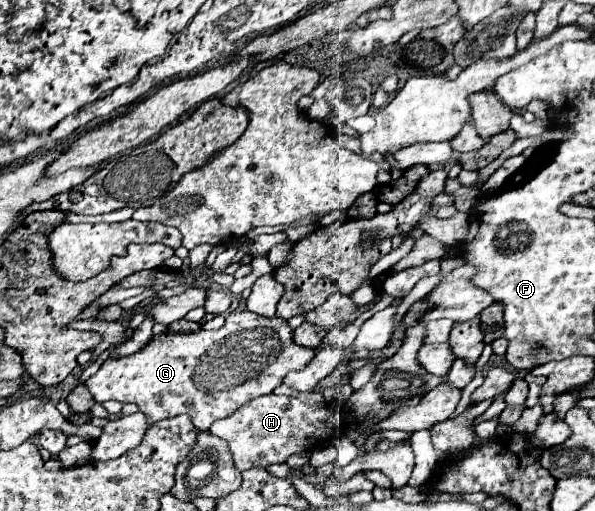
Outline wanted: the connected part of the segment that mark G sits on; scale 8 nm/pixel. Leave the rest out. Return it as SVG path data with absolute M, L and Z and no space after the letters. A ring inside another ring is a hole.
M251 311L231 313L225 319L225 325L217 331L201 329L197 333L161 333L151 337L151 341L139 349L137 353L125 357L109 357L103 361L99 371L85 381L85 387L93 393L97 403L105 403L109 399L117 399L121 403L129 401L139 405L141 411L147 413L151 421L161 421L175 415L189 415L193 425L199 431L207 431L213 421L227 417L235 409L239 409L245 401L251 401L261 395L273 393L275 387L283 383L283 377L289 371L299 371L309 363L315 355L315 349L301 347L293 341L293 329L285 319L279 317L263 317Z

